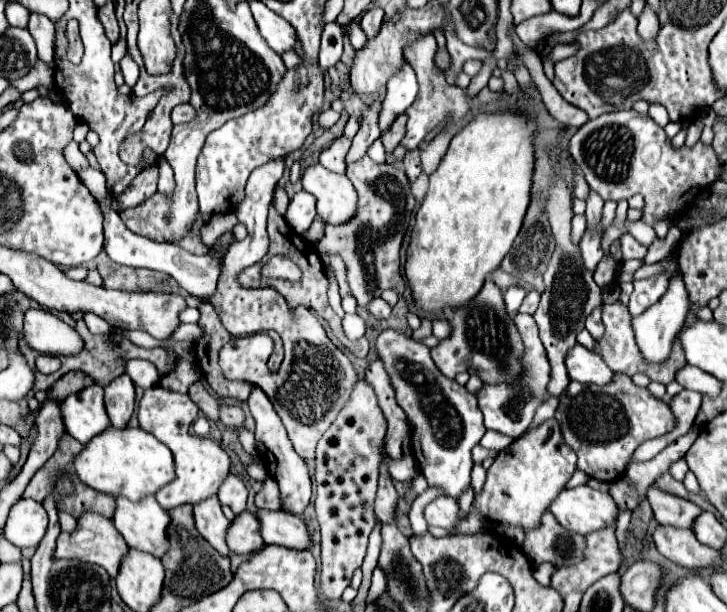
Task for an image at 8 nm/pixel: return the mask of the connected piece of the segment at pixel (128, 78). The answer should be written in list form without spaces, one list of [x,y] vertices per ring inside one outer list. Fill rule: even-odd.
[[[126,54],[126,56],[122,58],[122,62],[120,62],[120,68],[122,68],[124,82],[132,88],[132,86],[136,84],[136,80],[138,80],[138,66],[136,66],[136,64],[134,64],[134,60]]]

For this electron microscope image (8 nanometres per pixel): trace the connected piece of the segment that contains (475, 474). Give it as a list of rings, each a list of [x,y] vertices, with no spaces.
[[[476,464],[472,468],[472,490],[474,490],[474,494],[480,494],[480,486],[484,486],[484,480],[486,480],[486,470]]]

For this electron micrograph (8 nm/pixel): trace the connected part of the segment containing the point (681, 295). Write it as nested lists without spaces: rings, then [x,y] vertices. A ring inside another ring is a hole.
[[[676,276],[670,280],[668,292],[652,308],[648,308],[648,312],[632,318],[632,330],[634,330],[638,348],[648,364],[662,364],[668,360],[668,356],[672,354],[676,332],[680,330],[680,324],[684,324],[686,316],[688,316],[688,292],[680,276]]]

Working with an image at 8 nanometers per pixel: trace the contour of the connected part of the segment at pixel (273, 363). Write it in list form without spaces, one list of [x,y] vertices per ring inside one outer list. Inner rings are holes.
[[[273,330],[267,332],[274,341],[274,349],[268,360],[268,366],[272,371],[277,371],[284,357],[283,343],[279,334]]]

